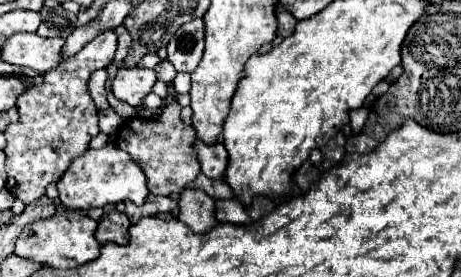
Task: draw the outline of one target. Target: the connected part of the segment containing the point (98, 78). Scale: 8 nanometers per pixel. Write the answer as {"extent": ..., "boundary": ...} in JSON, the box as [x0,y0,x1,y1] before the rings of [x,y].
{"extent":[89,69,109,109],"boundary":[[[97,69],[91,73],[89,77],[89,93],[97,105],[97,109],[109,109],[109,101],[107,101],[107,91],[105,91],[105,79],[107,79],[107,71],[105,69]]]}

